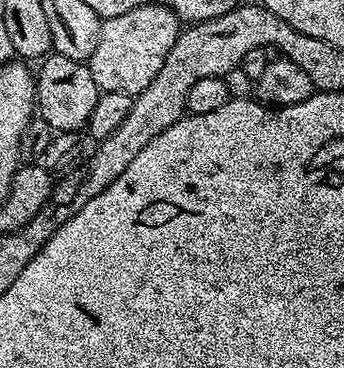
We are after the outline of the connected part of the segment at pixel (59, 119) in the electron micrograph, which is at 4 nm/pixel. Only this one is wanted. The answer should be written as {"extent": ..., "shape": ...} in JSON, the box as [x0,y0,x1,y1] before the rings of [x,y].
{"extent":[35,52,100,134],"shape":[[[52,52],[42,58],[39,67],[35,78],[38,117],[49,123],[49,127],[56,134],[86,130],[100,94],[100,89],[93,81],[93,75],[90,74],[88,62],[69,59],[69,55]]]}

